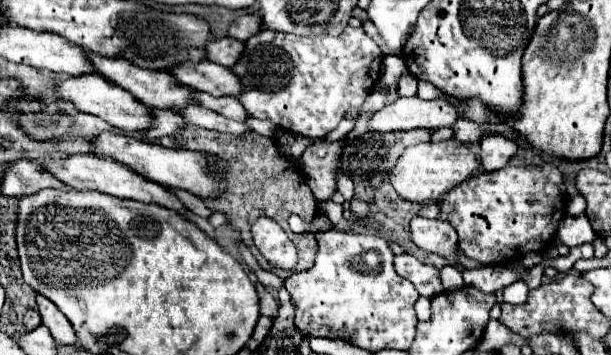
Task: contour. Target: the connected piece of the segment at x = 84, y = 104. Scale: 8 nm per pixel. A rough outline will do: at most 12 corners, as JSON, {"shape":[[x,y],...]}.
{"shape":[[100,73],[54,91],[124,131],[148,131],[152,111]]}

